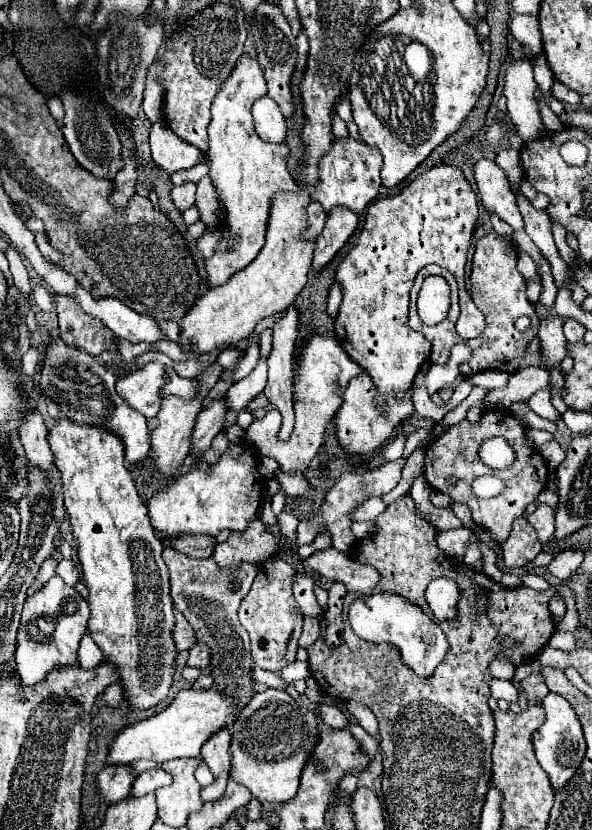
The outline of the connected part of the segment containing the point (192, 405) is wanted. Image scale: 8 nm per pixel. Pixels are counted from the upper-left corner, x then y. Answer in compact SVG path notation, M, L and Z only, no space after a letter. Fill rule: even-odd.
M214 363L206 369L202 369L196 375L198 381L198 391L196 395L186 401L182 397L166 397L162 401L162 409L158 413L158 427L152 431L152 453L154 453L154 469L158 471L158 479L172 479L178 473L178 467L182 465L182 459L188 455L190 451L190 439L192 439L192 431L194 431L194 423L196 423L196 415L202 409L202 401L206 399L208 391L214 387L214 383L220 379L220 375L224 373L224 367L220 363Z

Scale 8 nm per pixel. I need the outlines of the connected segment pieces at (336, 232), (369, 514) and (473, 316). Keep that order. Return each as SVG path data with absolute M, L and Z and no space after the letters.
M334 207L328 213L328 221L324 225L324 231L316 239L312 275L318 273L344 247L344 243L356 231L358 223L360 223L358 213L352 213L346 207Z
M370 499L366 501L366 505L362 505L362 509L358 509L358 513L354 515L354 521L376 519L384 509L386 509L386 503L382 499Z
M460 291L460 309L462 309L462 313L456 321L458 335L466 340L478 337L478 333L482 333L482 329L484 329L484 317L478 311L478 307L474 305L468 291Z

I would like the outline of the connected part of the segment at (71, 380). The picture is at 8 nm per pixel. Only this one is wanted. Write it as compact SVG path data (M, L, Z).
M58 329L50 331L50 345L46 347L42 361L40 361L40 391L52 399L60 411L62 417L68 417L72 423L78 425L92 425L92 427L104 427L106 431L114 431L124 443L124 461L126 465L136 465L138 459L146 457L150 451L150 439L148 439L148 427L146 417L142 413L128 407L128 403L116 393L116 381L120 377L126 377L136 367L106 367L94 361L92 355L78 349L76 345L68 345Z

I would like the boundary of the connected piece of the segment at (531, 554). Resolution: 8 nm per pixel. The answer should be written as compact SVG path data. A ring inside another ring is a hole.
M518 517L512 525L510 537L502 543L502 559L508 567L524 567L542 551L542 543L536 537L526 517Z

